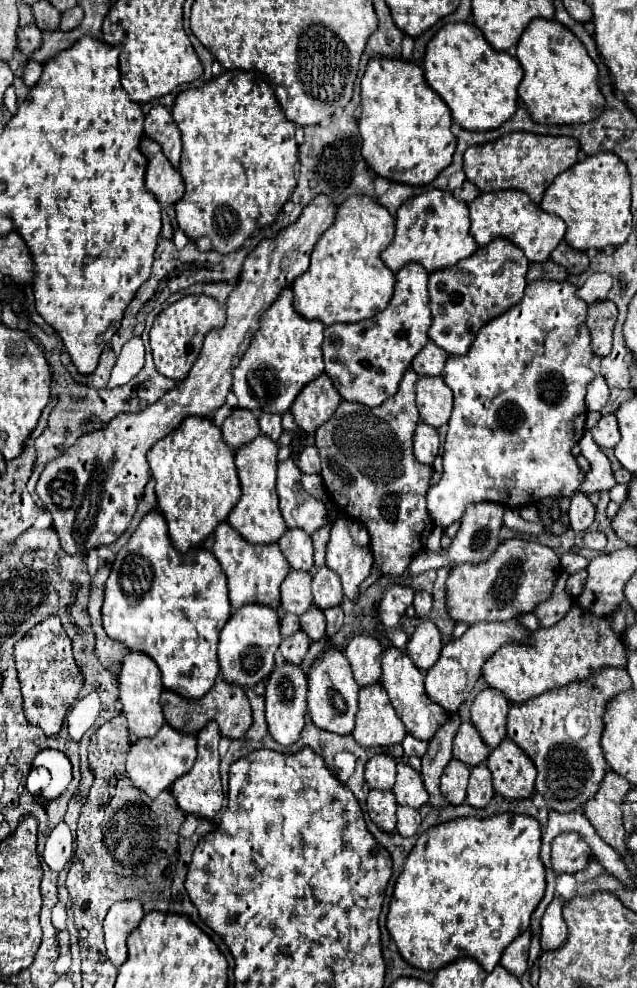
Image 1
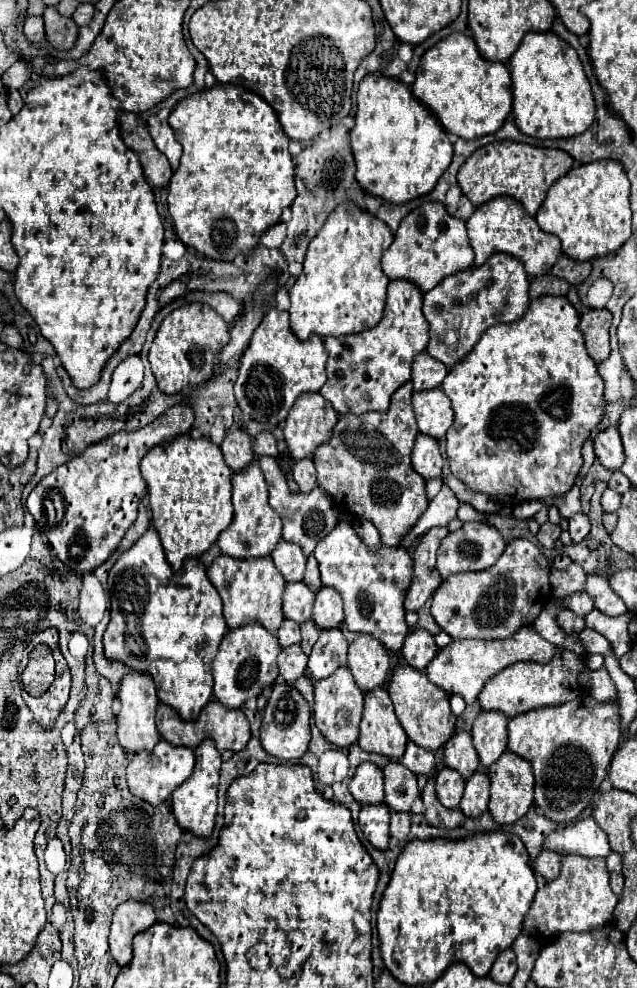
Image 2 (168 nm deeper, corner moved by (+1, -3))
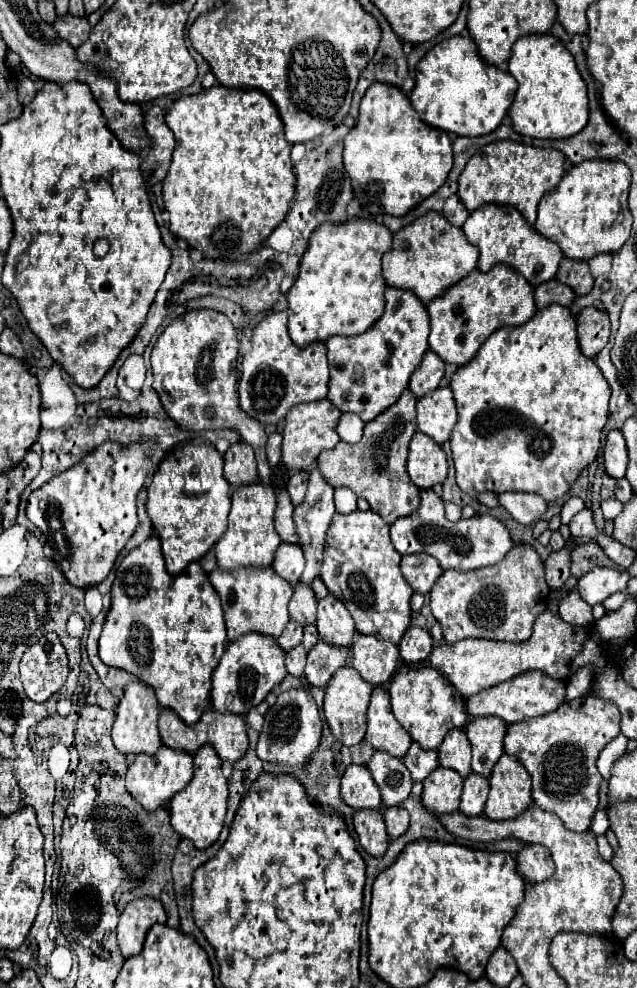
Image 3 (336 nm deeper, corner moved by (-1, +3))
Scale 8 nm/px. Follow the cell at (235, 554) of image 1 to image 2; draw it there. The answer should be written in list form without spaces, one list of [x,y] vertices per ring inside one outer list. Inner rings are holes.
[[[218,556],[214,560],[214,564],[206,570],[206,574],[222,598],[224,620],[226,620],[228,628],[246,626],[248,622],[258,622],[272,634],[280,628],[280,624],[284,620],[282,592],[284,592],[286,580],[282,578],[282,574],[278,574],[274,562],[270,562],[270,556],[248,558],[248,560]]]

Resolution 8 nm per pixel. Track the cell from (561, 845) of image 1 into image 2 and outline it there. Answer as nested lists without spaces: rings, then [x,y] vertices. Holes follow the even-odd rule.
[[[542,850],[534,862],[536,862],[532,864],[534,872],[538,872],[544,880],[554,880],[560,872],[560,854],[552,850]]]

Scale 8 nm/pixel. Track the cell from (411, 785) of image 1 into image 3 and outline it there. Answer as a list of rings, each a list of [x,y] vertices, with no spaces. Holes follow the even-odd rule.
[[[374,752],[366,764],[372,772],[374,782],[382,792],[382,802],[386,806],[398,806],[412,794],[412,776],[400,758],[390,756],[388,752]]]

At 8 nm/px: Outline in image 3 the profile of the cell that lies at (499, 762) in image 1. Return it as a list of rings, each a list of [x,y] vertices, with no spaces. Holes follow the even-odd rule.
[[[502,754],[490,774],[490,794],[484,814],[492,820],[512,820],[530,804],[532,778],[516,758]]]

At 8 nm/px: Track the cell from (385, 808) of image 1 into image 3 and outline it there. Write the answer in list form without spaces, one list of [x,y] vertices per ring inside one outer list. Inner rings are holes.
[[[356,810],[354,830],[360,846],[372,854],[382,856],[388,848],[388,834],[384,832],[384,816],[380,810]]]

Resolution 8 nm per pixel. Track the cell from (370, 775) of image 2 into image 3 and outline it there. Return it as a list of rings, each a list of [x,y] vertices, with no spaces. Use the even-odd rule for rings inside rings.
[[[352,764],[342,776],[342,798],[348,806],[360,808],[380,808],[380,790],[372,780],[372,774],[366,766]]]

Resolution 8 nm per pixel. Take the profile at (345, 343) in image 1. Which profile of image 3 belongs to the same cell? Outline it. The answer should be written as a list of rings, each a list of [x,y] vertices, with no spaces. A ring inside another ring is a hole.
[[[386,288],[384,296],[386,310],[368,332],[358,336],[332,336],[326,340],[330,364],[328,400],[340,412],[358,414],[364,422],[374,420],[400,398],[428,350],[430,324],[426,306],[402,288]]]

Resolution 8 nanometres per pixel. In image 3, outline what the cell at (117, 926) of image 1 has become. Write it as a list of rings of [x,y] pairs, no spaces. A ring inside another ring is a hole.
[[[150,896],[136,898],[124,908],[120,922],[118,922],[118,930],[116,930],[118,948],[124,958],[140,954],[146,932],[156,922],[162,922],[162,924],[166,922],[166,912],[156,898],[150,898]]]

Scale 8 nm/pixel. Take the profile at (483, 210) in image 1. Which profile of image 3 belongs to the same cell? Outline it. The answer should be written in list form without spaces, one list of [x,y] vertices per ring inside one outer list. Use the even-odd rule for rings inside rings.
[[[484,204],[480,210],[470,212],[468,220],[462,226],[466,240],[470,244],[476,244],[480,248],[480,258],[478,258],[478,268],[480,270],[490,270],[494,264],[508,264],[516,268],[532,286],[538,286],[546,280],[552,280],[560,260],[564,258],[560,246],[540,232],[528,220],[512,206],[508,204]]]

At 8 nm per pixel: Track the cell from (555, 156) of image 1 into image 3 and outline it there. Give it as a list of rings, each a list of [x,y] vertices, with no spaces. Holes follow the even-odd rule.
[[[498,140],[482,146],[464,166],[458,178],[458,196],[472,212],[482,204],[510,204],[518,208],[524,218],[534,224],[538,202],[550,192],[564,174],[566,156],[554,148],[536,148],[512,140]]]

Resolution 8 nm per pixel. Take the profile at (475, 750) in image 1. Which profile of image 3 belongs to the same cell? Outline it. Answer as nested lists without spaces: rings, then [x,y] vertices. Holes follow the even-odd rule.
[[[462,728],[450,730],[438,748],[440,766],[452,768],[460,772],[462,778],[466,778],[470,774],[470,760],[472,760],[472,746],[468,744],[466,732]]]

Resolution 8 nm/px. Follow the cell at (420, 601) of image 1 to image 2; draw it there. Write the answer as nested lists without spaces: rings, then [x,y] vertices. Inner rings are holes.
[[[448,526],[432,528],[420,538],[420,544],[414,552],[412,564],[412,582],[404,600],[406,610],[420,610],[432,592],[440,586],[442,578],[436,570],[436,548],[440,540],[448,534]]]

